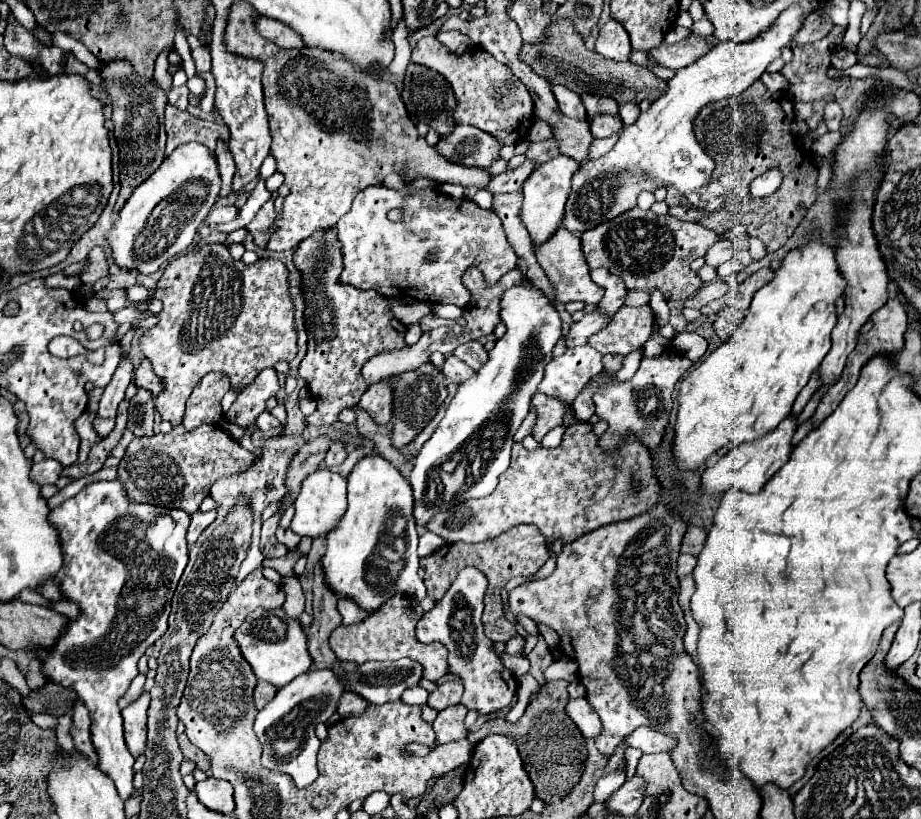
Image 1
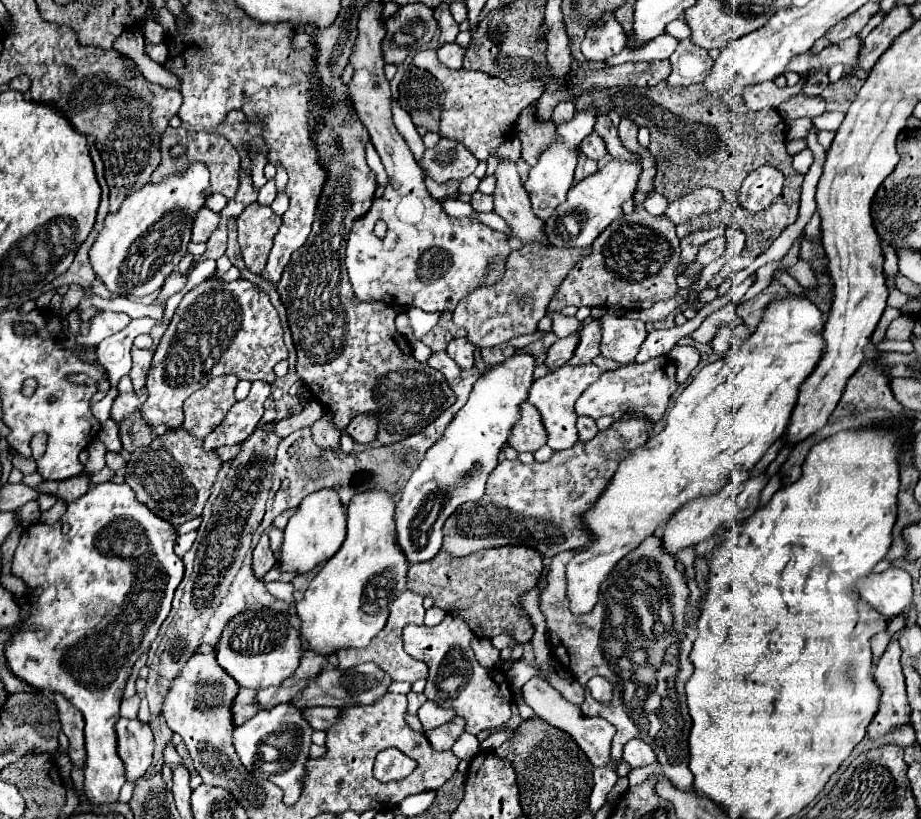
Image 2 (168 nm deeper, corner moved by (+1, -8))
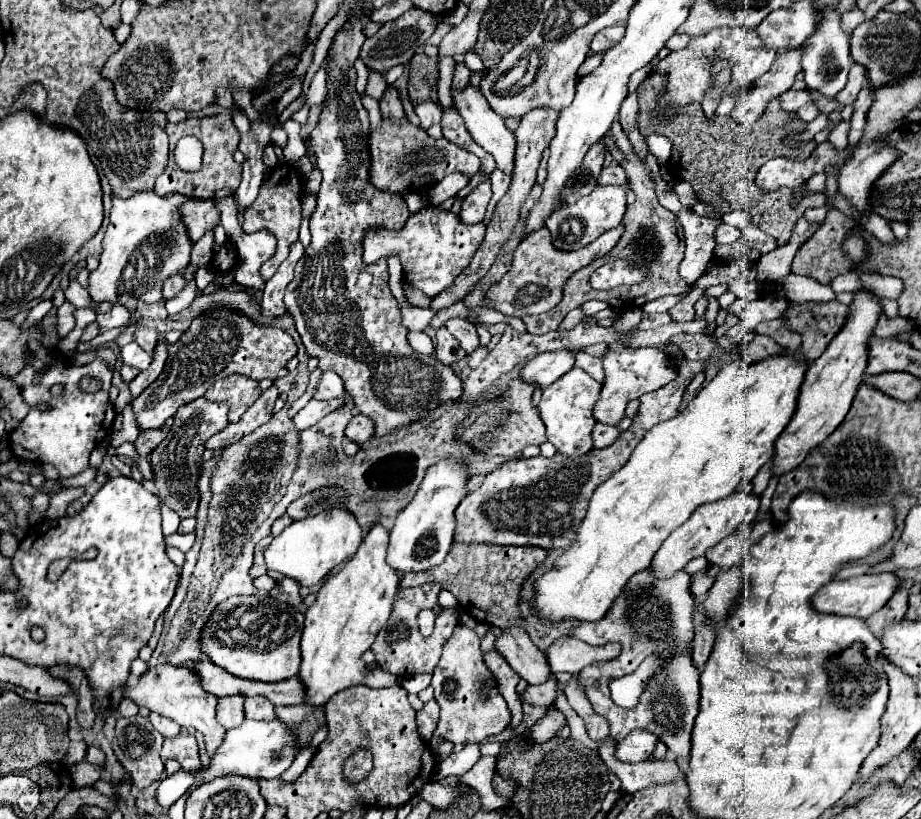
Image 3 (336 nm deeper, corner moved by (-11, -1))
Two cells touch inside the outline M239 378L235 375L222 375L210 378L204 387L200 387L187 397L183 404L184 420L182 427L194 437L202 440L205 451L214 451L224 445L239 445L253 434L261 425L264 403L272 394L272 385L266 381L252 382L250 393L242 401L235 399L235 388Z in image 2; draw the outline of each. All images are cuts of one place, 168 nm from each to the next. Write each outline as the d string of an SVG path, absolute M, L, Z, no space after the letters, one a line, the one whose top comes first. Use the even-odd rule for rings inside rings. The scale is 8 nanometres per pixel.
M235 375L210 378L204 387L184 401L182 427L199 440L207 437L237 403L235 388L238 383L239 378Z
M266 381L252 382L250 393L231 407L219 426L202 439L205 451L214 451L224 445L239 445L261 425L264 403L272 394L272 385Z

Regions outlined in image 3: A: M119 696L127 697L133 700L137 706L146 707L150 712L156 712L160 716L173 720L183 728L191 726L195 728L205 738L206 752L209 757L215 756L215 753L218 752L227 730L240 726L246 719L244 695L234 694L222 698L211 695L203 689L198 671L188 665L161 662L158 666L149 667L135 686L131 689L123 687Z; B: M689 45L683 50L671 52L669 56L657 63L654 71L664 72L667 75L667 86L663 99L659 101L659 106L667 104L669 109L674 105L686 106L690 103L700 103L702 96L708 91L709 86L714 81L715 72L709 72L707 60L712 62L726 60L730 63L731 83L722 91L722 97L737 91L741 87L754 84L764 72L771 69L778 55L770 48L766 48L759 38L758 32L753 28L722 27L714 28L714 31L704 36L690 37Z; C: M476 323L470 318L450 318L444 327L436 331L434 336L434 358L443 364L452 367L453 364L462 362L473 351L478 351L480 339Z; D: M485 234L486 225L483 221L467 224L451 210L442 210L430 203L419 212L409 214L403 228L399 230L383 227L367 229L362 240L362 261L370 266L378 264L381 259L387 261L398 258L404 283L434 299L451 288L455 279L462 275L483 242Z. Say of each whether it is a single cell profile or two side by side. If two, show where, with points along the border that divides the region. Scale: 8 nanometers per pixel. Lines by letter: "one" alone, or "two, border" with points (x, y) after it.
A: two, border (219, 698), (217, 701), (216, 719), (226, 730)
B: one
C: two, border (444, 327), (456, 341), (467, 355)
D: one

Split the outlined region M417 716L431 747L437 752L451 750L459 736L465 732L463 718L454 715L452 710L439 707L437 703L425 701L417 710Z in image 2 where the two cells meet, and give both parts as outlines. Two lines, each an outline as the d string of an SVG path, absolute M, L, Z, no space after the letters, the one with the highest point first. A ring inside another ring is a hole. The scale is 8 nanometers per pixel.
M425 701L425 703L421 705L421 708L417 710L416 715L419 716L419 720L421 721L422 732L441 727L441 725L449 723L449 721L455 717L452 710L439 707L437 703L429 701Z
M455 716L449 723L430 729L425 732L427 740L431 742L431 747L437 752L451 750L459 736L465 732L465 722L463 718Z

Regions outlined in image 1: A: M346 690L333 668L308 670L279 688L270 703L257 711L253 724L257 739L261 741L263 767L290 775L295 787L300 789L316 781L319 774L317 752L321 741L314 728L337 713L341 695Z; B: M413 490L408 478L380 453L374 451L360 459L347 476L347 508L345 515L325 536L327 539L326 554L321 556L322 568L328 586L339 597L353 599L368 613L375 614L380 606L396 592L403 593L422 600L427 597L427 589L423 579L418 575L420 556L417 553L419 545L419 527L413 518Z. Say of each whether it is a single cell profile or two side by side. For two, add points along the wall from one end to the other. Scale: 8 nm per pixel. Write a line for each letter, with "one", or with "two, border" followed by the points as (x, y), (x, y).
A: one
B: one

